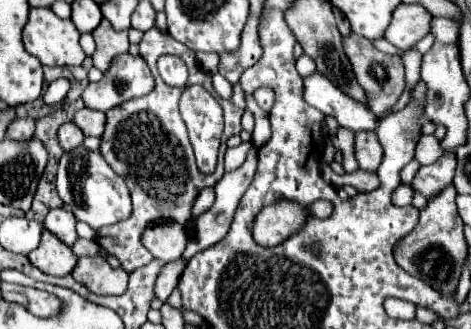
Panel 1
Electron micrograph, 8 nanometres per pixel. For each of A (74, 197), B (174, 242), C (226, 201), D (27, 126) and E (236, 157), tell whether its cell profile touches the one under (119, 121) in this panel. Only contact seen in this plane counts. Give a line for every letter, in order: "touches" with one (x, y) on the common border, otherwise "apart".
A: touches (125, 185)
B: touches (152, 223)
C: touches (219, 180)
D: apart
E: touches (224, 159)

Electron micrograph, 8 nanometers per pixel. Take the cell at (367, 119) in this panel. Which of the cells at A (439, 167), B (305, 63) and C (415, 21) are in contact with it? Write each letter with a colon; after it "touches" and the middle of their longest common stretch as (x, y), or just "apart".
A: apart
B: touches (310, 73)
C: apart

